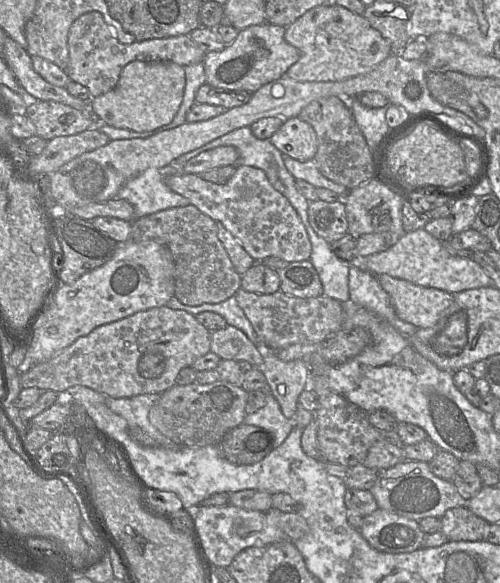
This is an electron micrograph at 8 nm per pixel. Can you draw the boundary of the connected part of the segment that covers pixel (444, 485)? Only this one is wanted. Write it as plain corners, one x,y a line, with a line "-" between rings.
404,460
395,466
382,470
370,489
378,508
412,520
420,521
426,517
441,518
444,513
457,506
465,506
463,497
452,481
434,475
427,462

